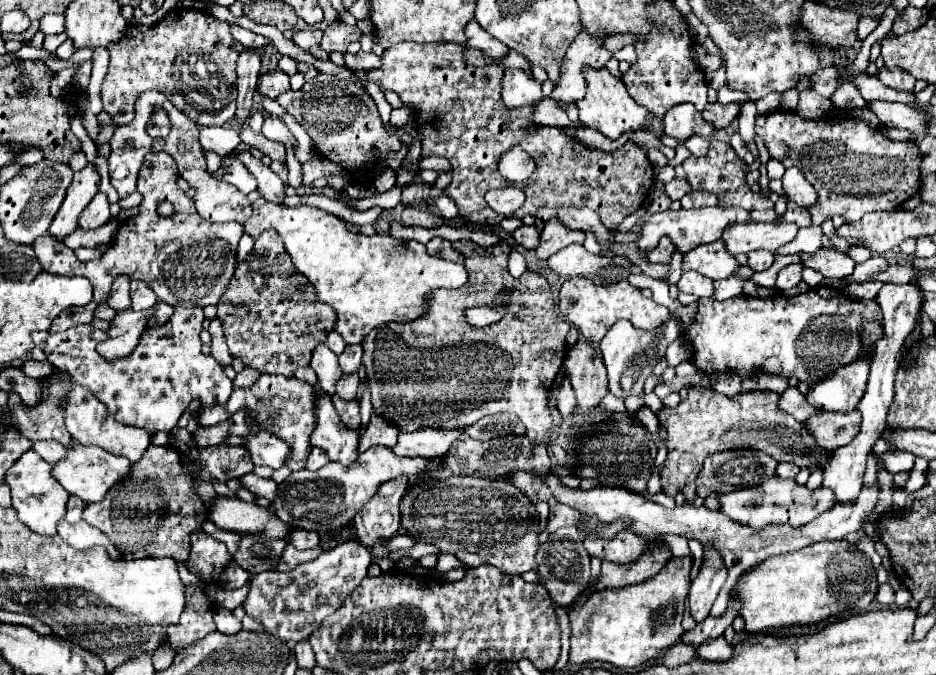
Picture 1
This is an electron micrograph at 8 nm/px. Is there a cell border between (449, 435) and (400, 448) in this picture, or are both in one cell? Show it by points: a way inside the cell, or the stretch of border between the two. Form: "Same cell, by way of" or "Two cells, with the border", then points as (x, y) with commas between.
Same cell, by way of (402, 446)

